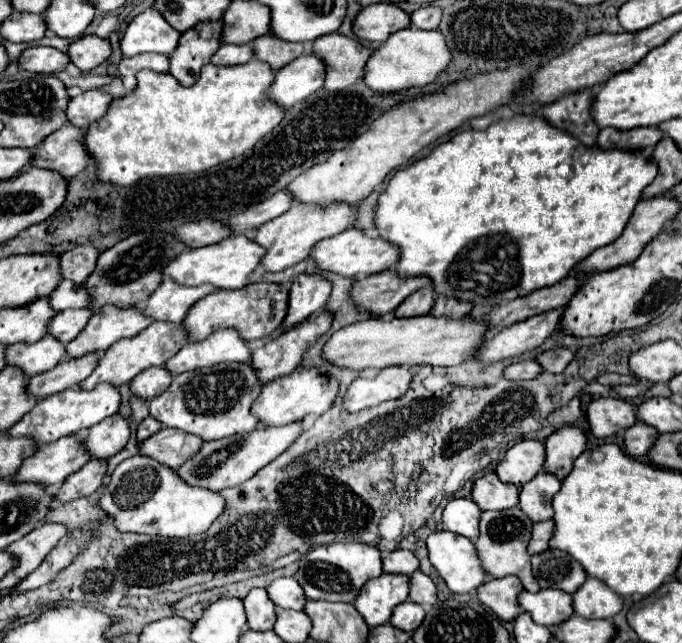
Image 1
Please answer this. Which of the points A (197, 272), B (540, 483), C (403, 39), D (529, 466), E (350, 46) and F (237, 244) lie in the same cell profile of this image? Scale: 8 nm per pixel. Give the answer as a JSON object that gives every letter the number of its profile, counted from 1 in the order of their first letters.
{"A":1,"B":2,"C":3,"D":4,"E":5,"F":1}

